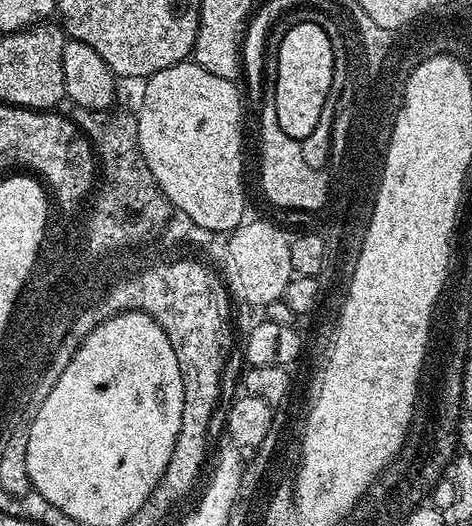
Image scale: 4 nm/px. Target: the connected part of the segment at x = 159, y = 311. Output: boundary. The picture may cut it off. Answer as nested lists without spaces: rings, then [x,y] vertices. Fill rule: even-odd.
[[[174,261],[171,265],[154,263],[139,277],[141,303],[146,306],[146,314],[168,335],[184,379],[180,435],[166,473],[162,476],[162,493],[154,496],[154,505],[166,505],[166,497],[173,497],[177,503],[183,500],[206,461],[206,432],[210,429],[210,420],[214,417],[214,408],[222,393],[222,372],[226,369],[226,356],[236,336],[232,328],[232,309],[230,313],[232,297],[223,278],[219,274],[217,277],[208,266],[198,261]]]

